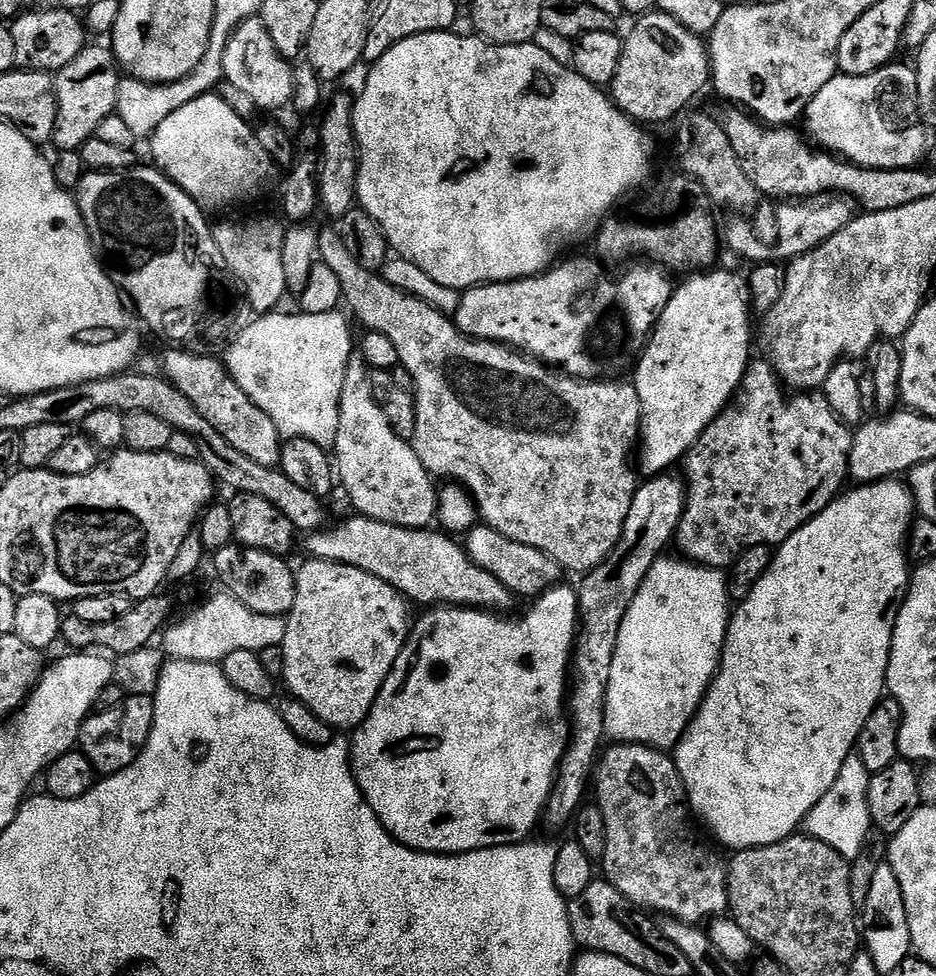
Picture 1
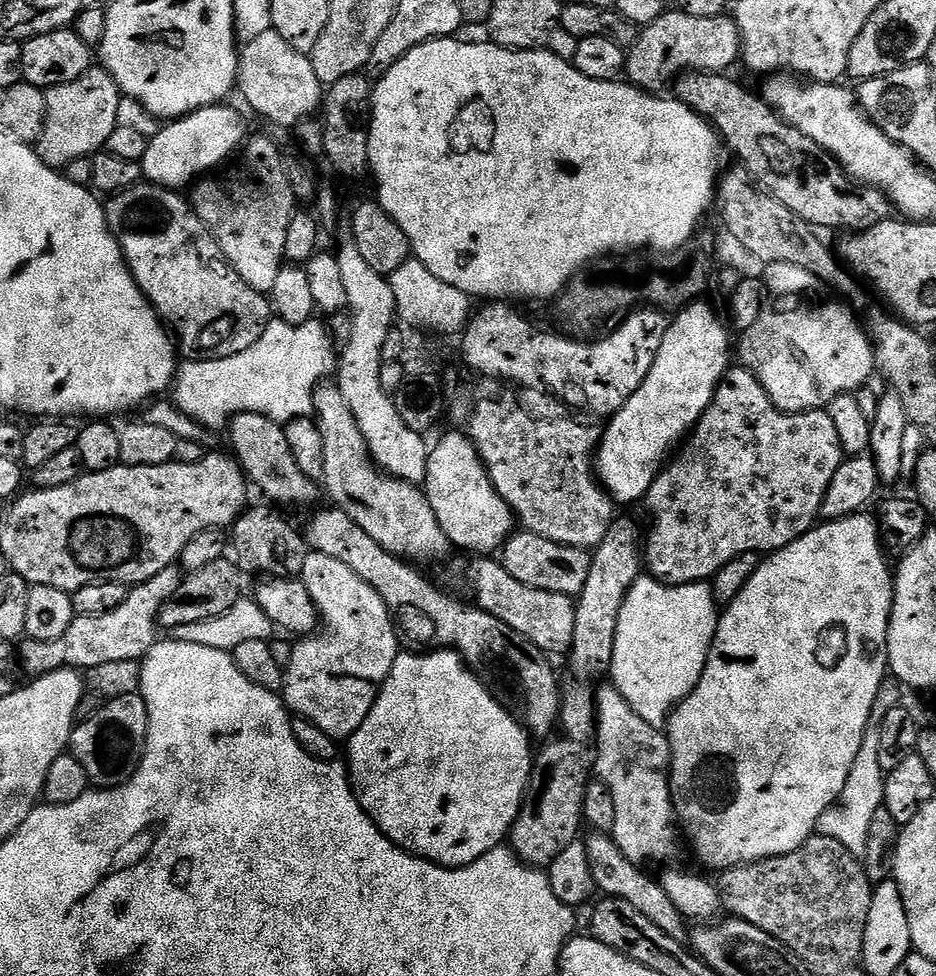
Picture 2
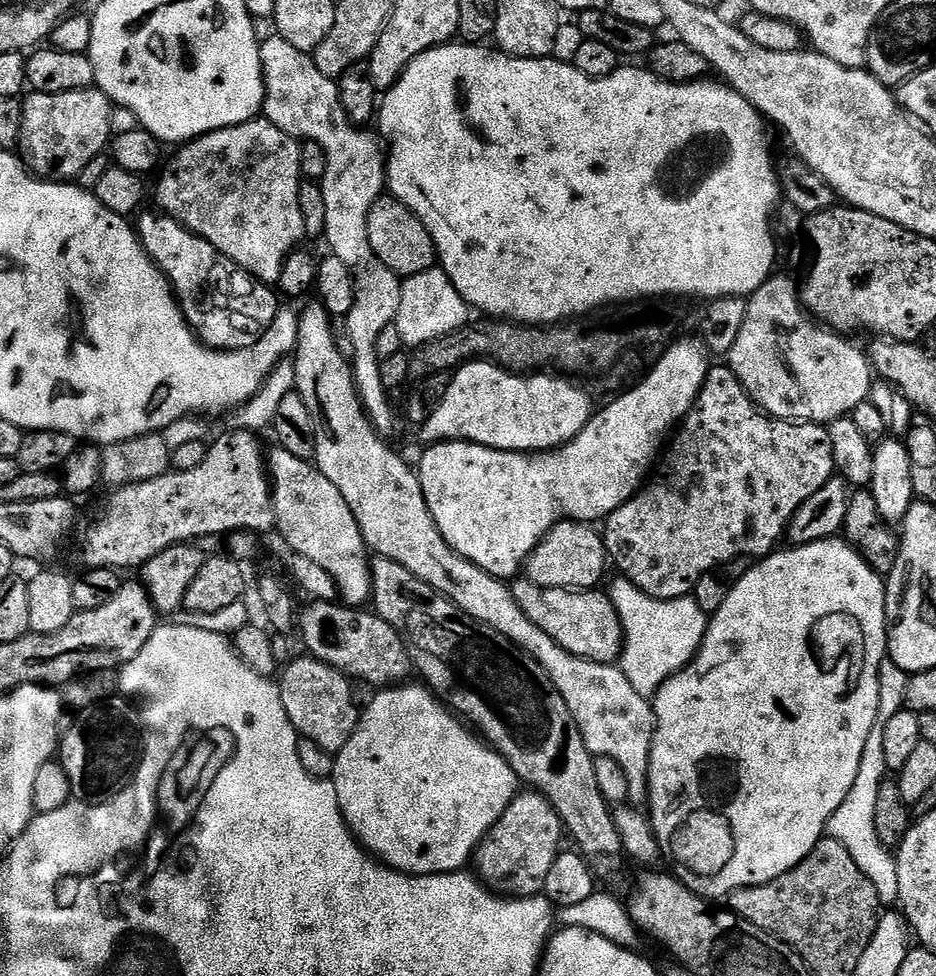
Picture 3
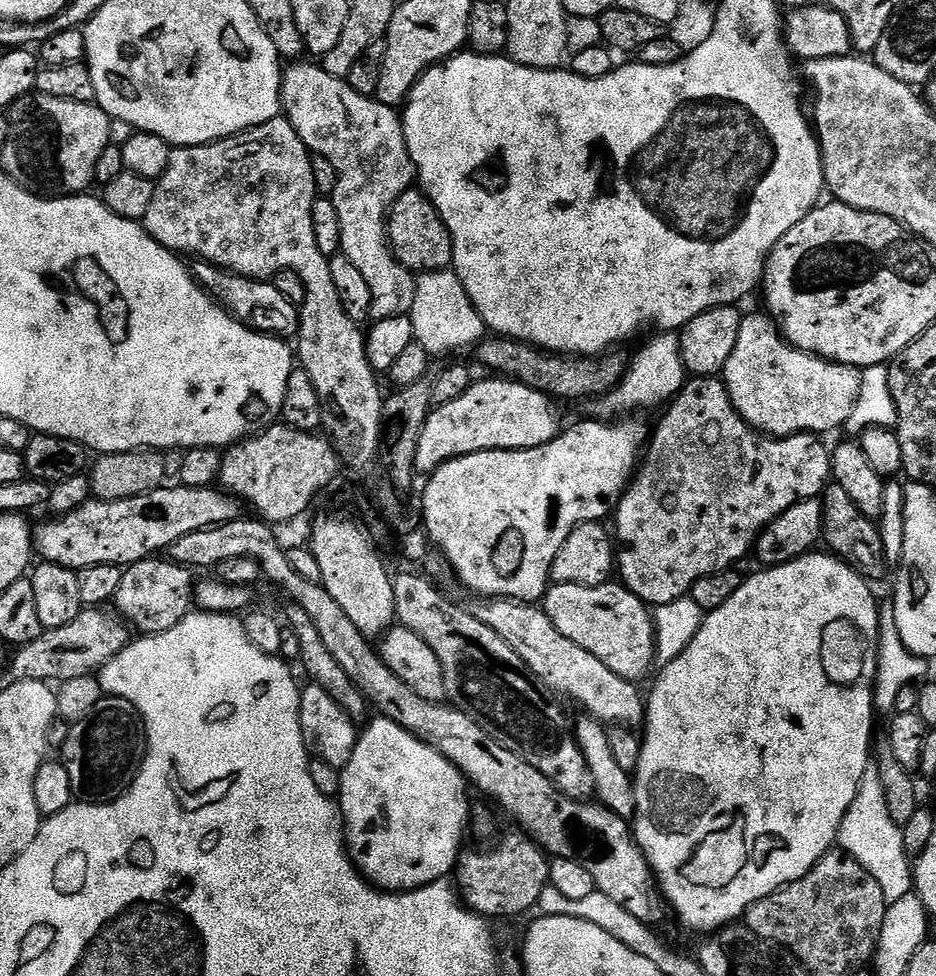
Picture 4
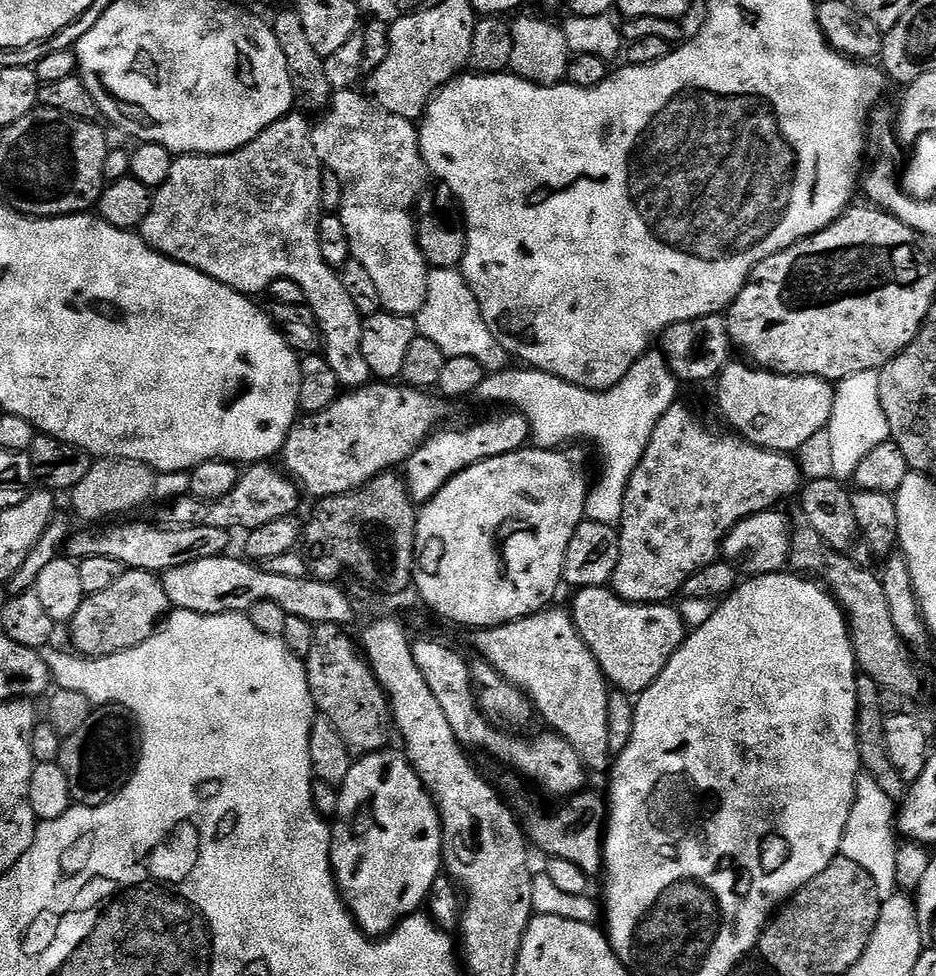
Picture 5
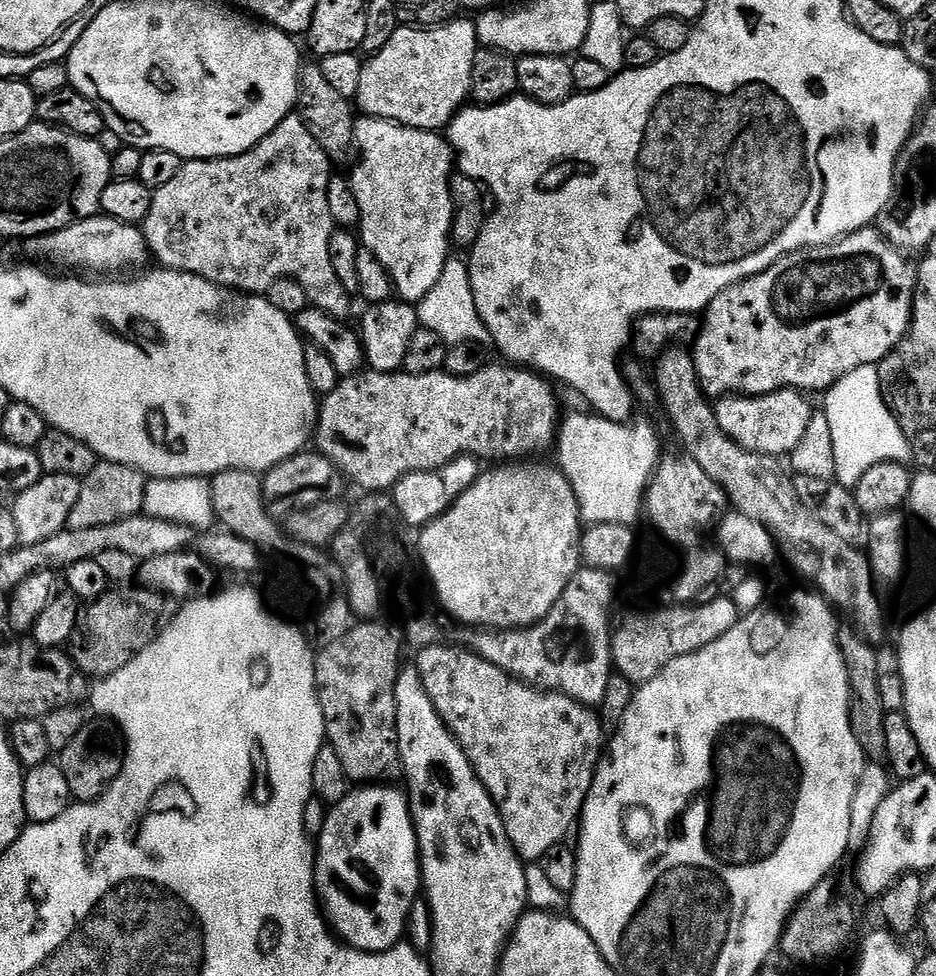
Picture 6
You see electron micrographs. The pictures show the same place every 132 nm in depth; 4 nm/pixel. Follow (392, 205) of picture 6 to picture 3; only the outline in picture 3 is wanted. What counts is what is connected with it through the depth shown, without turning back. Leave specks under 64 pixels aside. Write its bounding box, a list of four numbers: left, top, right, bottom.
[260,34,402,438]

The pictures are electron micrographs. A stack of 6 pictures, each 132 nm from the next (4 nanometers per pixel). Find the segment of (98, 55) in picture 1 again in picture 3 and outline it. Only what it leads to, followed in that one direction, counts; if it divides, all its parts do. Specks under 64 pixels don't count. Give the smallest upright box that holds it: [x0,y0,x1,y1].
[18,86,114,181]

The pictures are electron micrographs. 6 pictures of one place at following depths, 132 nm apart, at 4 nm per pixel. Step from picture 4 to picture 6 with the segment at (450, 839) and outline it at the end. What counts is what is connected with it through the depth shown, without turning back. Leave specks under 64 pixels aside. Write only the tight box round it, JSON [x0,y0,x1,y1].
[315,786,422,952]

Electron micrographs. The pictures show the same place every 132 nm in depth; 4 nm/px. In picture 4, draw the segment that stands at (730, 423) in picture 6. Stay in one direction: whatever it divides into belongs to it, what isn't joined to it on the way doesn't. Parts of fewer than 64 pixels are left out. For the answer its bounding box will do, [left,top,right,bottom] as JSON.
[722,311,861,438]

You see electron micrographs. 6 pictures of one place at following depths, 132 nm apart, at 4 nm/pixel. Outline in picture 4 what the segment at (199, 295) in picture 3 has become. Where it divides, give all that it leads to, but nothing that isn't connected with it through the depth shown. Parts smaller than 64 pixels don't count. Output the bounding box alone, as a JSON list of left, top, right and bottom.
[194,262,300,338]

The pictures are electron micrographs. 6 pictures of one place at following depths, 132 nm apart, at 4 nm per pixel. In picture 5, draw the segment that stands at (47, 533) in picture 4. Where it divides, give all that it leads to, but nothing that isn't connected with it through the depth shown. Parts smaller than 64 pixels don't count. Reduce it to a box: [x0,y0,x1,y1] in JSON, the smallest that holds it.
[159,462,302,530]

